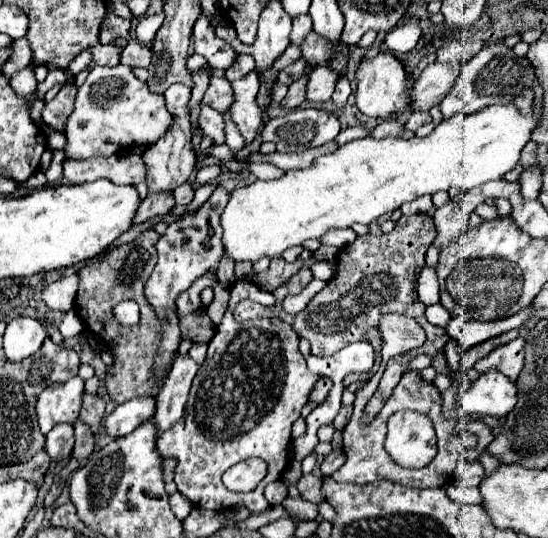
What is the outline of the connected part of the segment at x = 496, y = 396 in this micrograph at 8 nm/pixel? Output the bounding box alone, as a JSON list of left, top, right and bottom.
[456,369,517,417]

